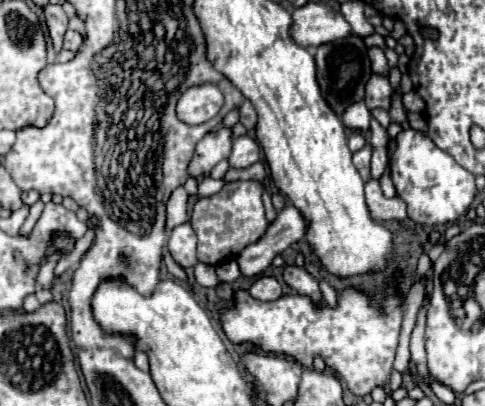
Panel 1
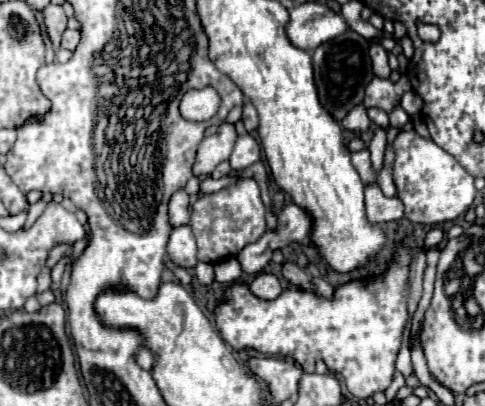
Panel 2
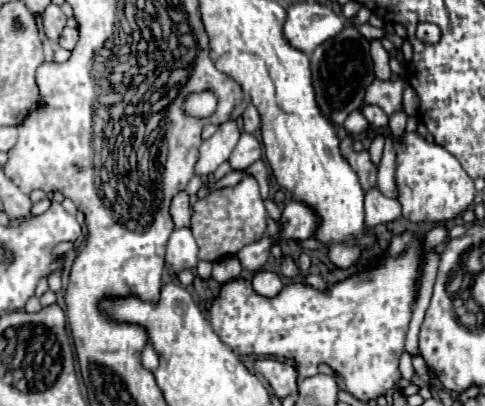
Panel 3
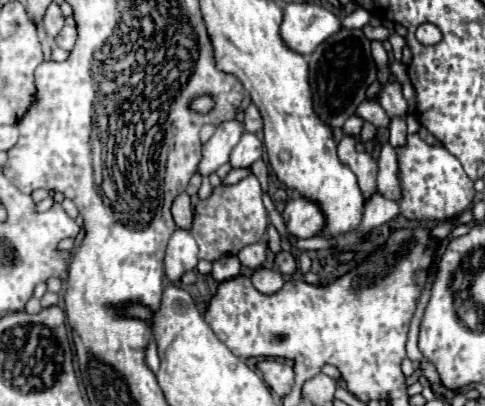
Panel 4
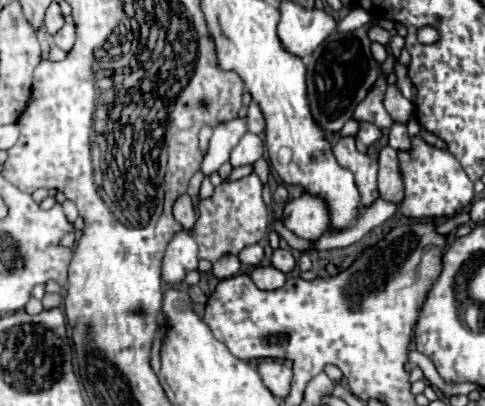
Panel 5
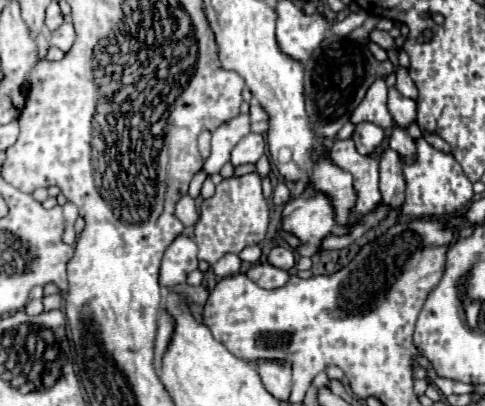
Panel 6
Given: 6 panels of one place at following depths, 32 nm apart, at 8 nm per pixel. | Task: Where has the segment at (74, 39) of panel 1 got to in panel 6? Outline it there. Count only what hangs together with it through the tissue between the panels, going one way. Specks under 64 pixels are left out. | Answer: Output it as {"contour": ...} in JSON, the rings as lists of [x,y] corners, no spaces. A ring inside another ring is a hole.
{"contour":[[[64,22],[60,28],[56,28],[56,32],[50,32],[50,44],[62,52],[68,52],[74,44],[74,26]]]}

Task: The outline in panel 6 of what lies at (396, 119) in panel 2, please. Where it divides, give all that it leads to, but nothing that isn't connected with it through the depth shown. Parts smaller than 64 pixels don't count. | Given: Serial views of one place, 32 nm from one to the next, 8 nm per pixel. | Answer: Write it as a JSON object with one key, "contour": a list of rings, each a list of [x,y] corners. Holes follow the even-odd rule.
{"contour":[[[396,128],[390,136],[390,148],[394,152],[398,152],[398,156],[402,158],[404,164],[412,164],[416,162],[416,142],[414,138],[408,134],[408,130],[404,128]]]}

